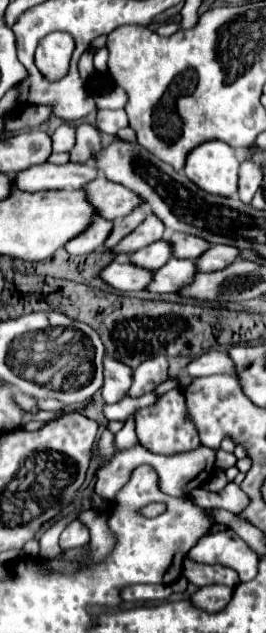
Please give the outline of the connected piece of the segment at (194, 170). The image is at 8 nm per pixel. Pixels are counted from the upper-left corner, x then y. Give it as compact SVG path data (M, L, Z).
M207 141L189 153L185 175L205 193L235 197L237 169L239 161L233 147L223 141Z

